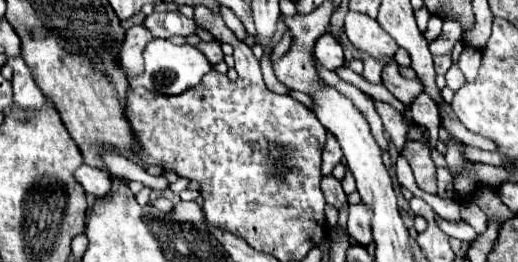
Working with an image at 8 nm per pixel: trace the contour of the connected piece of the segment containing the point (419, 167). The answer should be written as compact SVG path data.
M407 141L401 149L401 155L409 161L419 189L427 193L437 193L435 163L431 159L431 149L421 141Z

